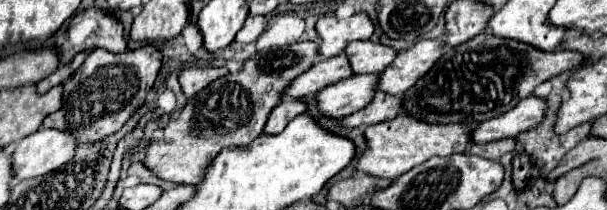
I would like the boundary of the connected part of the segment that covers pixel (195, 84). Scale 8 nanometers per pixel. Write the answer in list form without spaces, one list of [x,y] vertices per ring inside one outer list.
[[[190,66],[178,74],[178,82],[182,86],[182,92],[186,96],[192,96],[224,74],[228,74],[226,66],[222,66],[222,68],[218,68],[218,66]]]

